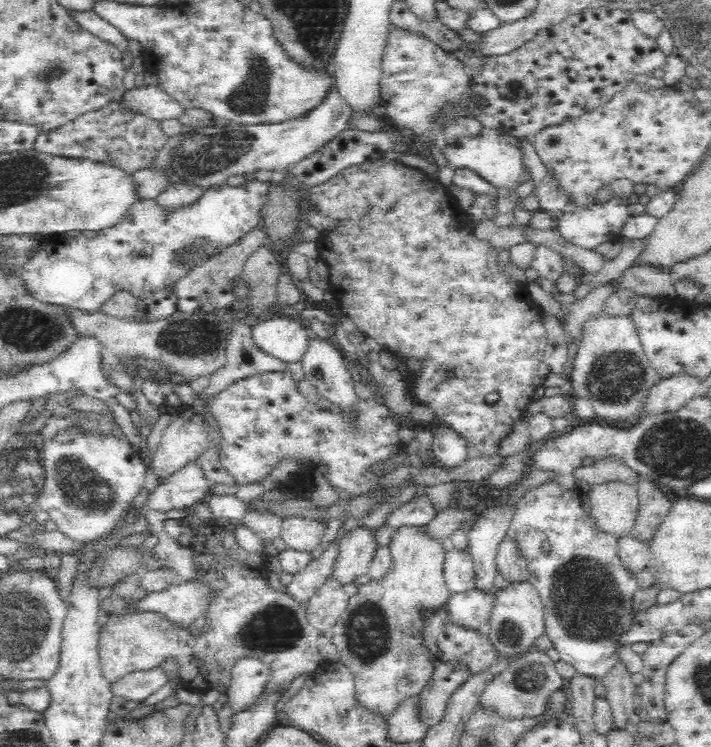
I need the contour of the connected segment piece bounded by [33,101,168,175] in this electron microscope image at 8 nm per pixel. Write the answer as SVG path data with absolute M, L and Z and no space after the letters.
M116 101L109 102L102 110L88 113L74 122L36 136L33 149L55 157L96 161L122 173L131 175L147 168L168 137L159 122L131 112L122 113Z

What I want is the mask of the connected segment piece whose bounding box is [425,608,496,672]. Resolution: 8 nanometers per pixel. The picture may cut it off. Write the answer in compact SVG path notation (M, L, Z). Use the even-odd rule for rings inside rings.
M442 608L442 614L425 627L425 638L437 661L463 656L472 672L476 672L494 660L496 650L489 637L454 627L447 621L447 608Z

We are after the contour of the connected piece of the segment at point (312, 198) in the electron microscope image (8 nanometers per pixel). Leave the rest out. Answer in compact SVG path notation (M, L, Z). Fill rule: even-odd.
M380 157L375 161L351 166L350 168L344 169L340 174L338 174L338 176L323 182L321 185L306 189L304 192L302 192L301 197L307 198L311 206L314 206L320 215L324 216L324 218L330 218L330 220L334 222L334 226L328 226L326 230L320 233L318 240L316 240L316 248L319 250L319 259L323 260L327 264L327 267L330 269L330 276L328 278L328 290L333 294L333 297L337 301L337 306L341 309L341 312L344 315L352 318L357 328L364 332L366 336L375 338L382 346L384 346L384 348L388 349L389 351L395 352L396 354L401 354L402 357L419 356L420 358L425 358L427 363L423 372L420 372L418 375L413 375L407 380L407 382L410 382L410 390L412 390L412 396L414 396L417 402L426 403L428 406L430 406L430 408L432 408L434 411L437 419L439 419L441 422L449 424L454 430L456 430L456 432L459 432L462 435L462 438L464 438L464 441L466 441L466 449L468 449L467 457L493 457L494 455L498 455L502 441L509 434L512 434L514 426L520 422L520 419L528 417L526 408L528 408L528 405L533 401L534 391L536 388L538 388L538 386L542 385L544 380L546 380L546 375L551 372L550 367L543 361L548 341L546 329L544 329L544 325L542 325L542 321L540 321L540 315L538 315L540 314L541 307L534 303L534 300L532 297L530 297L530 293L526 289L526 286L512 281L506 272L497 268L497 254L494 253L494 251L492 251L492 249L490 249L486 243L476 241L476 238L472 236L472 225L466 220L465 213L463 213L462 209L459 209L458 204L455 202L454 197L451 195L447 187L442 185L438 179L432 179L426 176L426 174L420 172L418 169L404 166L397 160L393 161L384 159L384 157ZM490 392L498 392L500 396L499 400L491 405L484 399L486 398L486 394L490 394Z

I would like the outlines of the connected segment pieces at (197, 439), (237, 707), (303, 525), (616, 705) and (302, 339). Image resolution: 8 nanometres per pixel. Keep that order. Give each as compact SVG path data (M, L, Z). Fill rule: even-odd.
M200 416L191 421L176 417L163 432L153 455L153 471L160 485L169 481L192 458L198 458L208 445Z
M242 660L233 670L233 684L228 689L228 709L235 715L259 703L267 678L266 665L260 661Z
M284 518L281 538L287 549L313 551L321 544L326 526L316 519Z
M618 656L616 664L600 678L600 683L606 689L604 699L610 705L612 726L610 730L625 731L628 728L628 718L634 714L633 694L634 682L630 679L632 673L624 665L624 660Z
M275 316L269 320L253 322L250 337L258 350L288 365L301 361L310 333L307 326L299 319L294 321L287 317Z

